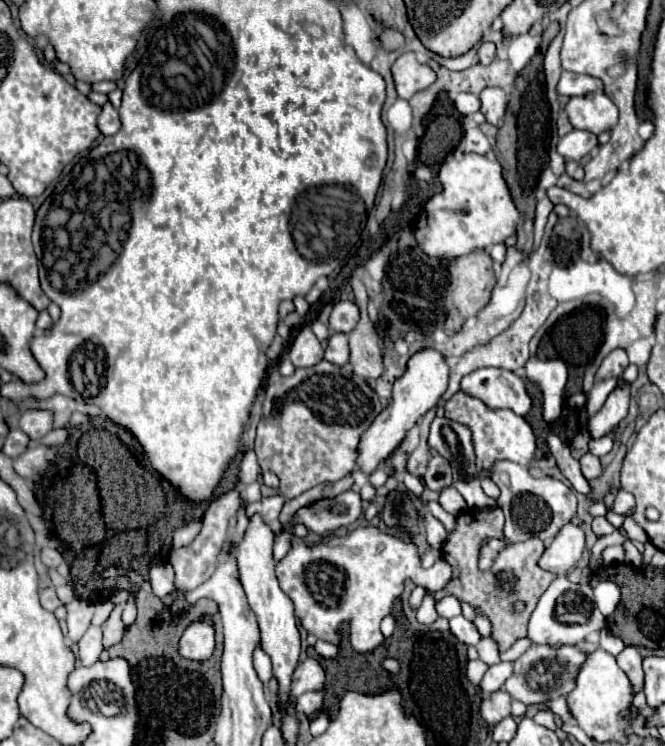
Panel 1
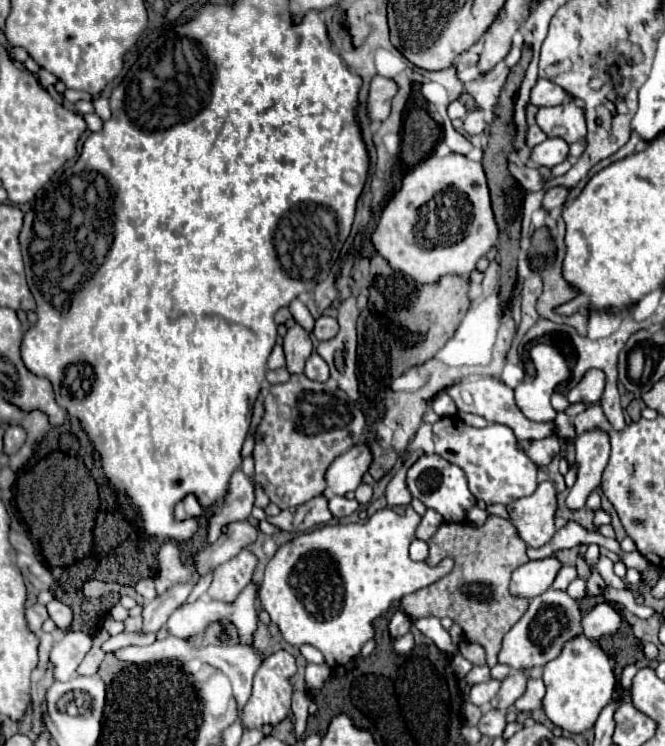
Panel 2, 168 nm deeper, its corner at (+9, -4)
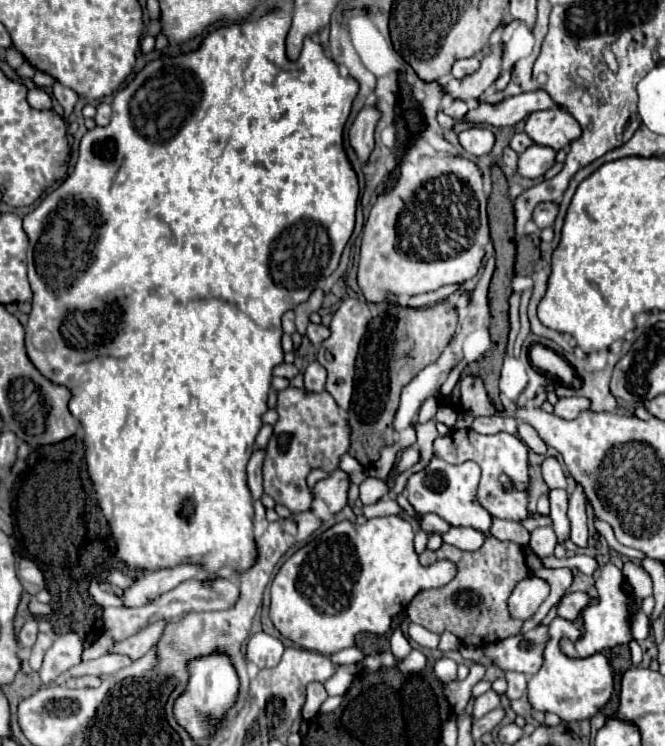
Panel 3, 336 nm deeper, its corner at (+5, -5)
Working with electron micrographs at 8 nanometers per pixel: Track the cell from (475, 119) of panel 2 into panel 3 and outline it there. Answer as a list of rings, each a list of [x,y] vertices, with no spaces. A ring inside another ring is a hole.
[[[484,127],[464,129],[458,135],[458,139],[460,139],[460,145],[472,155],[486,155],[486,153],[490,153],[490,149],[494,145],[494,133]]]

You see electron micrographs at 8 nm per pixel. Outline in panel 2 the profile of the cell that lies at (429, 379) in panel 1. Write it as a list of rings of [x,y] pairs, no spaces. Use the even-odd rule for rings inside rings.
[[[360,442],[332,462],[330,470],[326,472],[326,482],[336,494],[344,496],[346,492],[352,492],[358,488],[370,464],[372,464],[370,444]]]

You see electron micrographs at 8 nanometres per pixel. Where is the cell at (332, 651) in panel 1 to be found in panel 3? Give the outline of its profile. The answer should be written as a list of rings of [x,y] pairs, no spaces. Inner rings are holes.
[[[310,683],[308,687],[308,695],[306,695],[306,703],[302,707],[302,717],[304,719],[312,719],[314,715],[318,715],[320,711],[320,705],[326,701],[326,691],[324,691],[324,685],[320,683]]]

